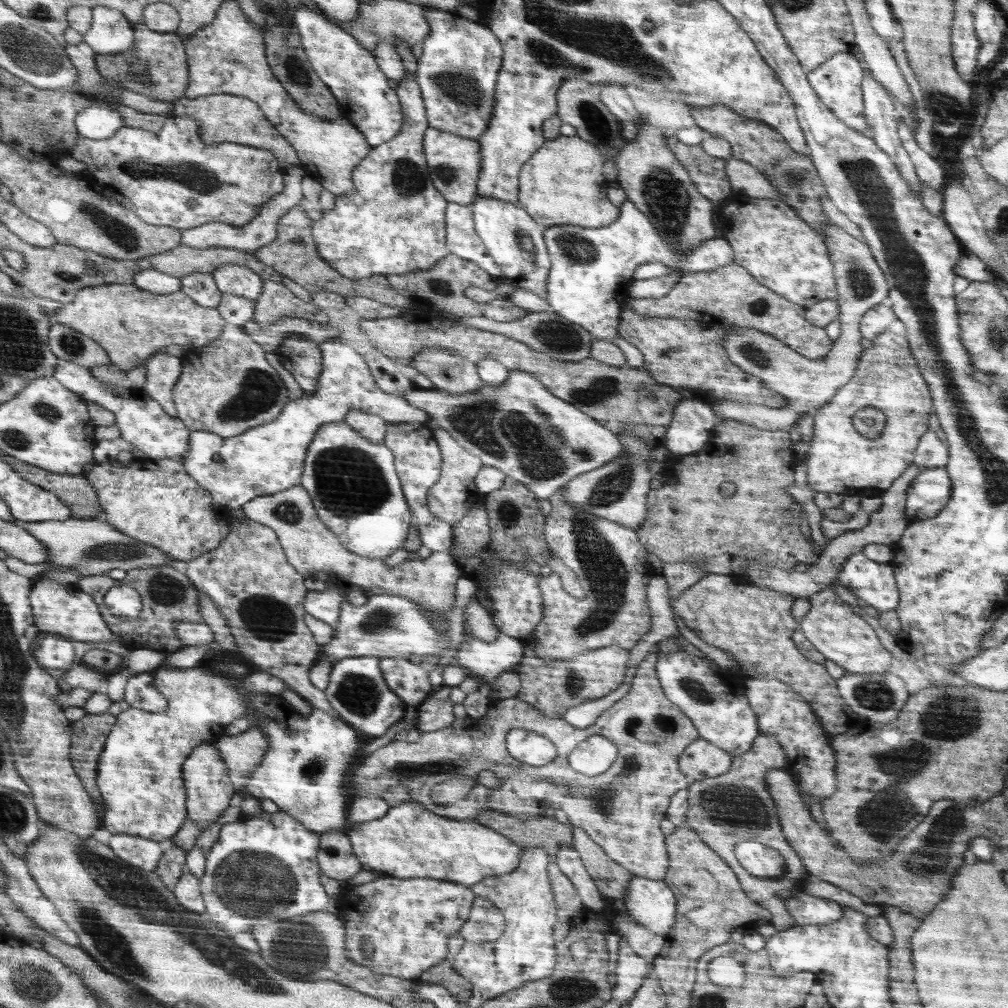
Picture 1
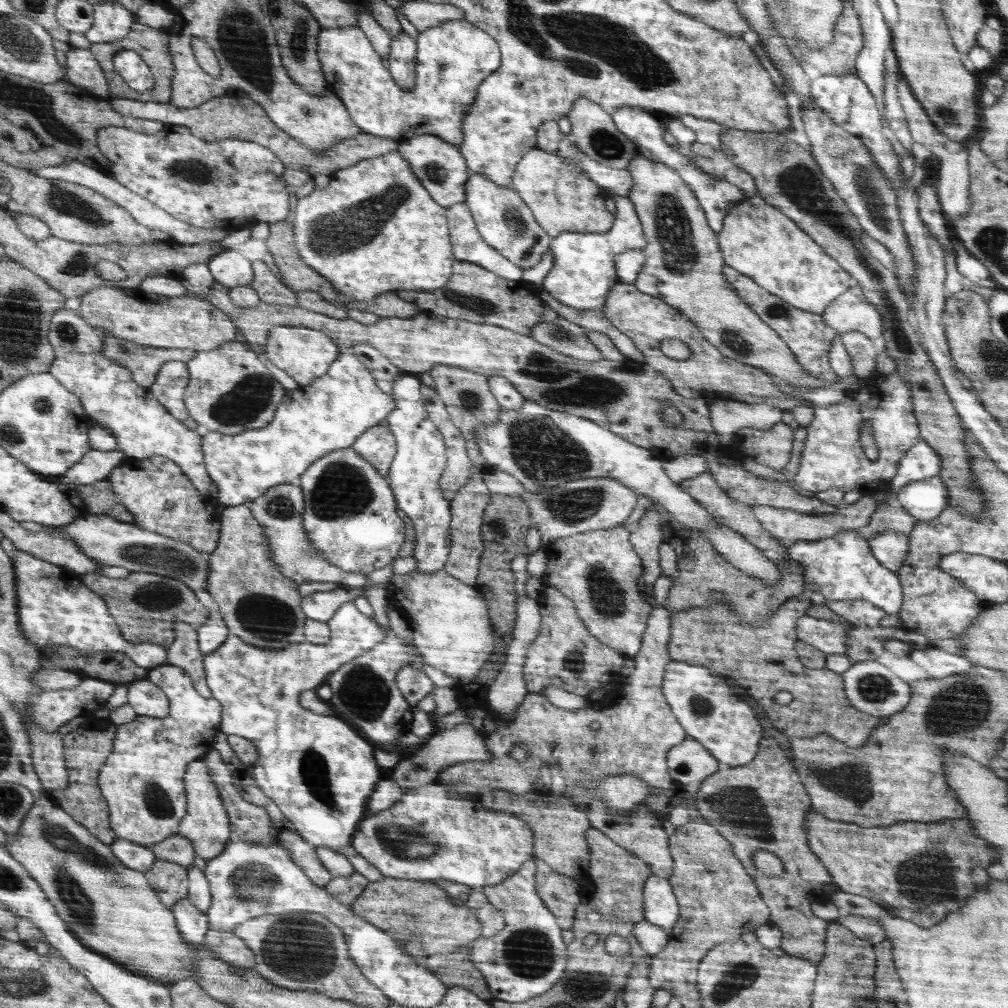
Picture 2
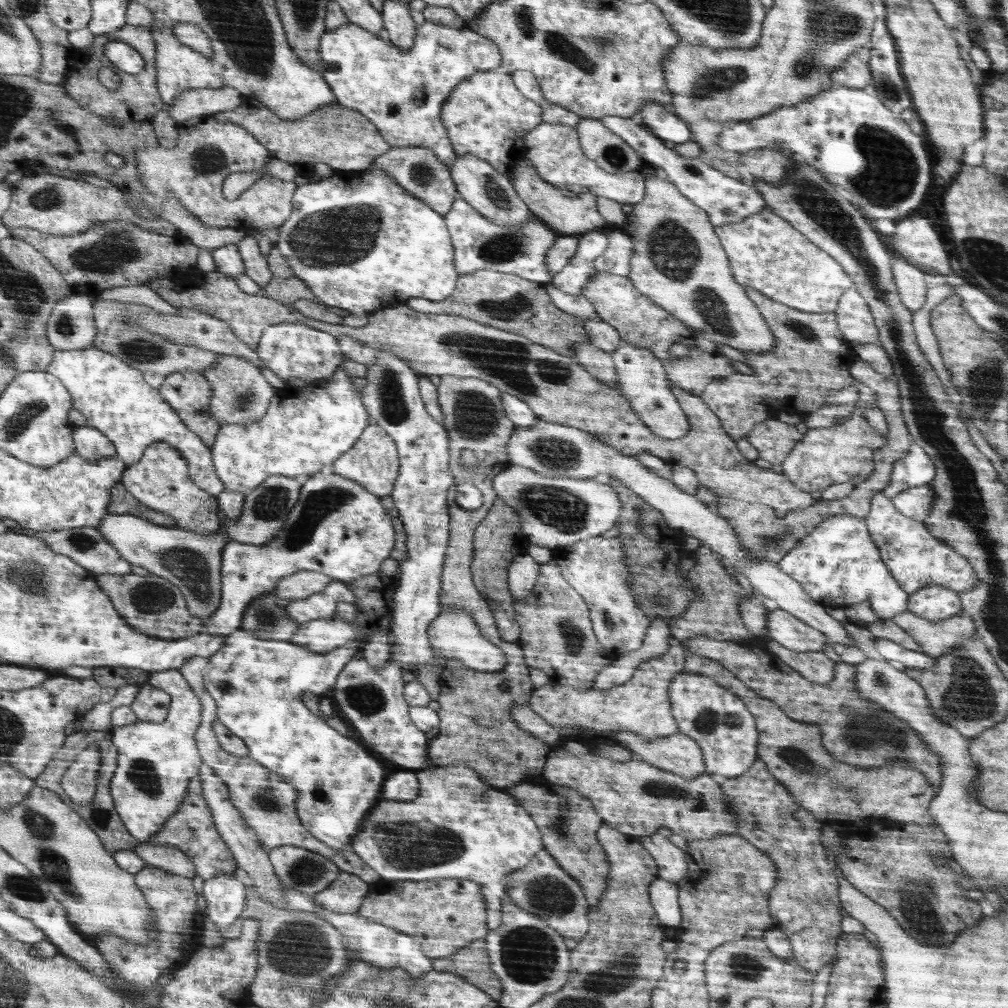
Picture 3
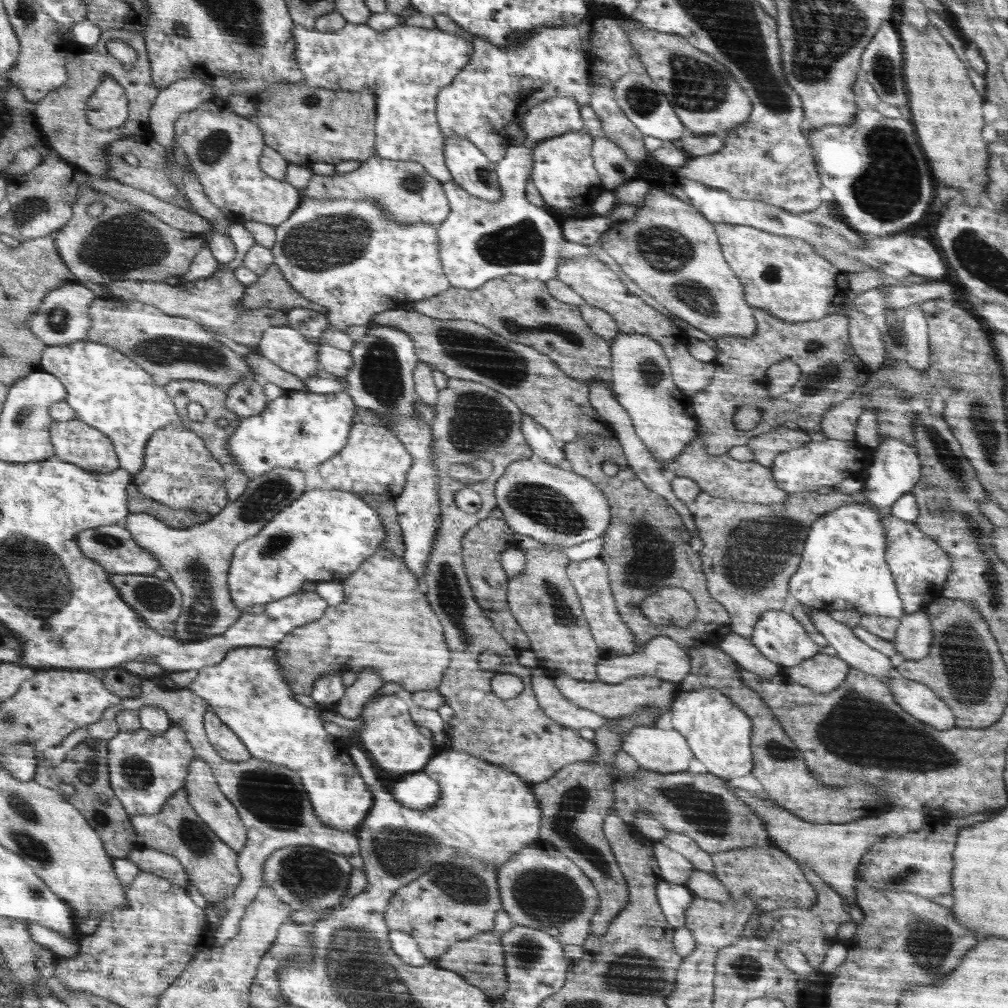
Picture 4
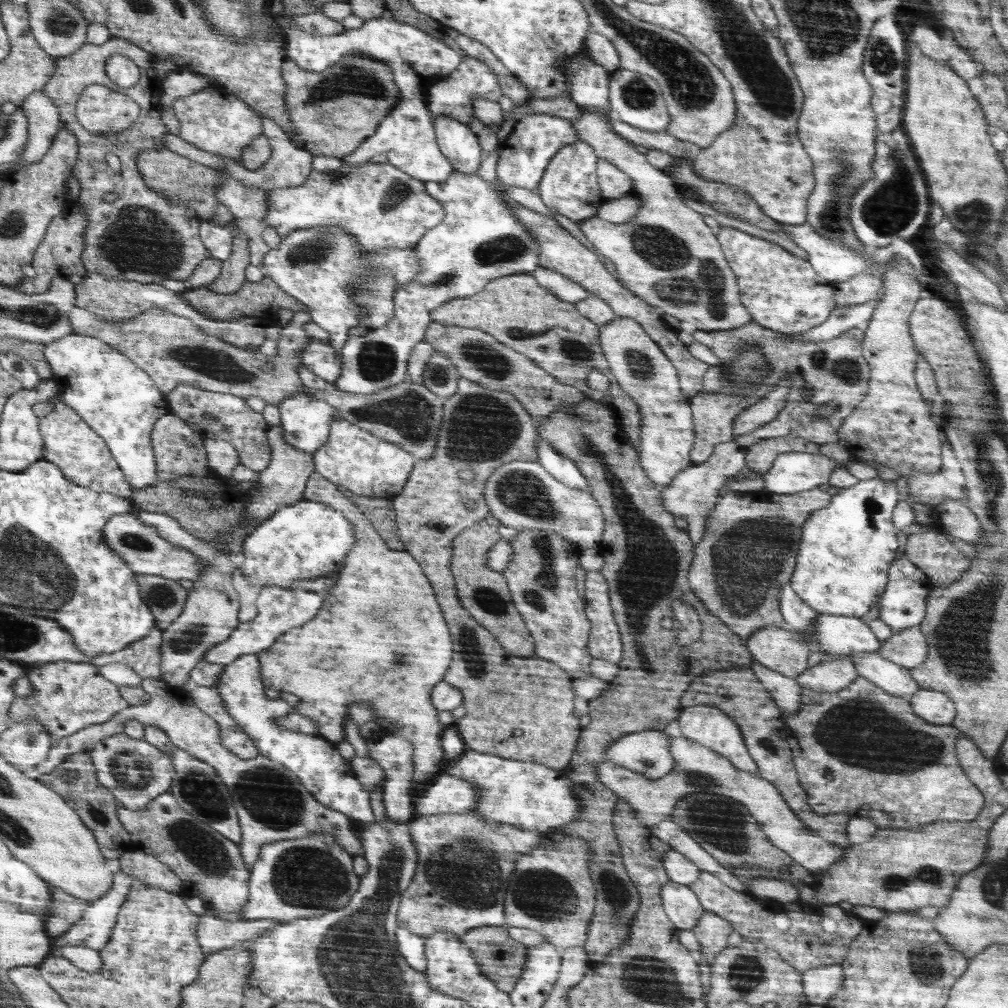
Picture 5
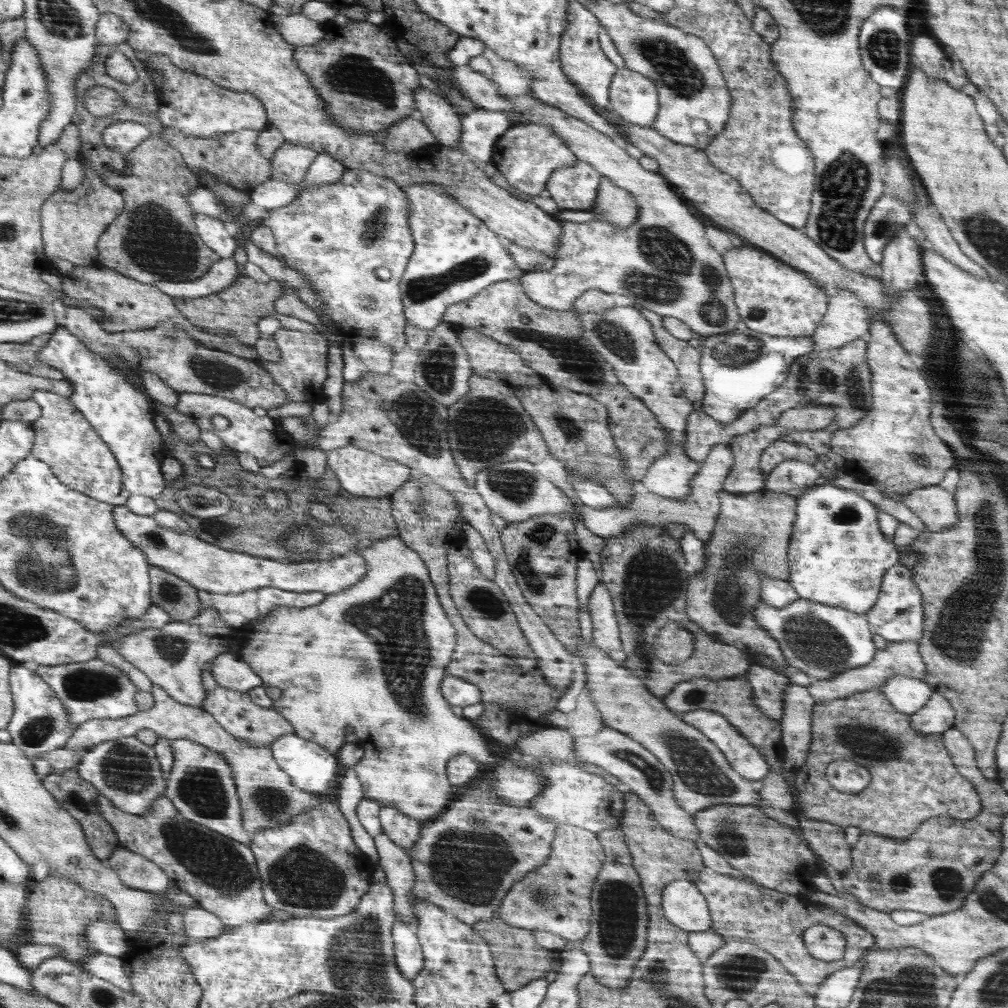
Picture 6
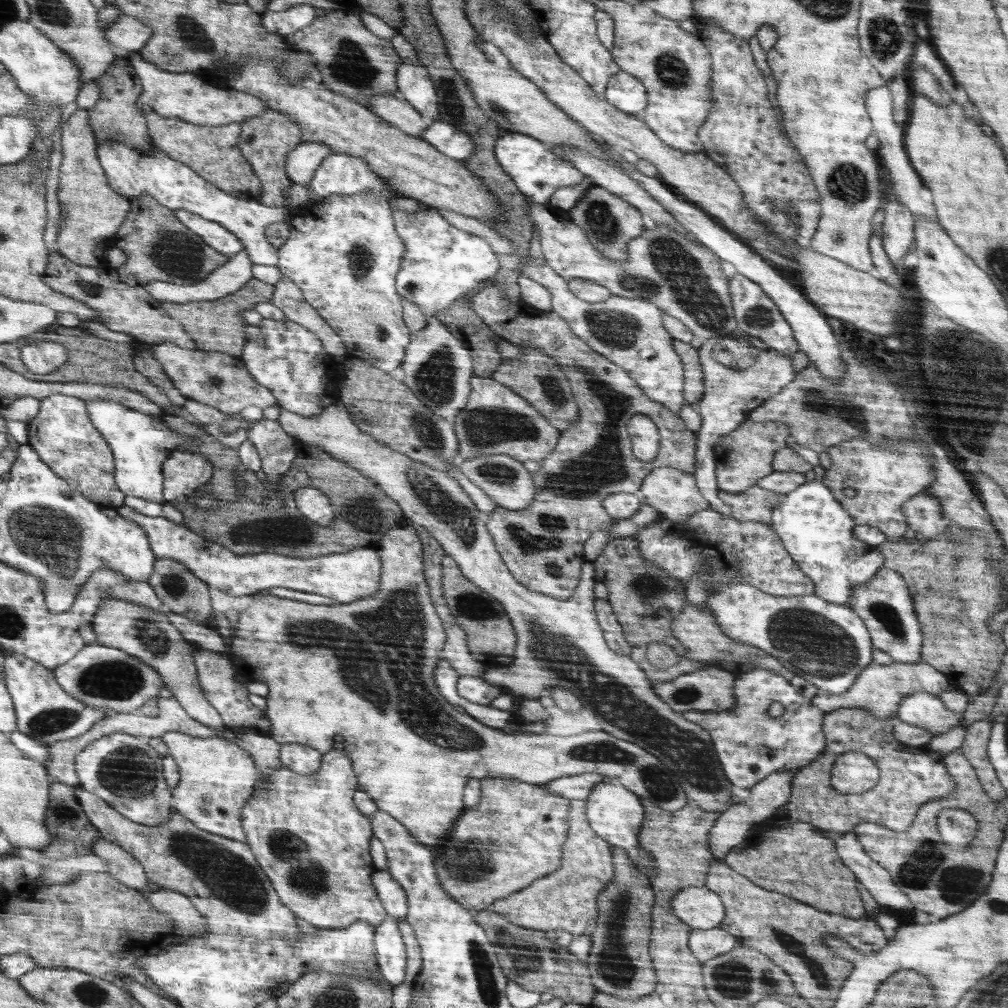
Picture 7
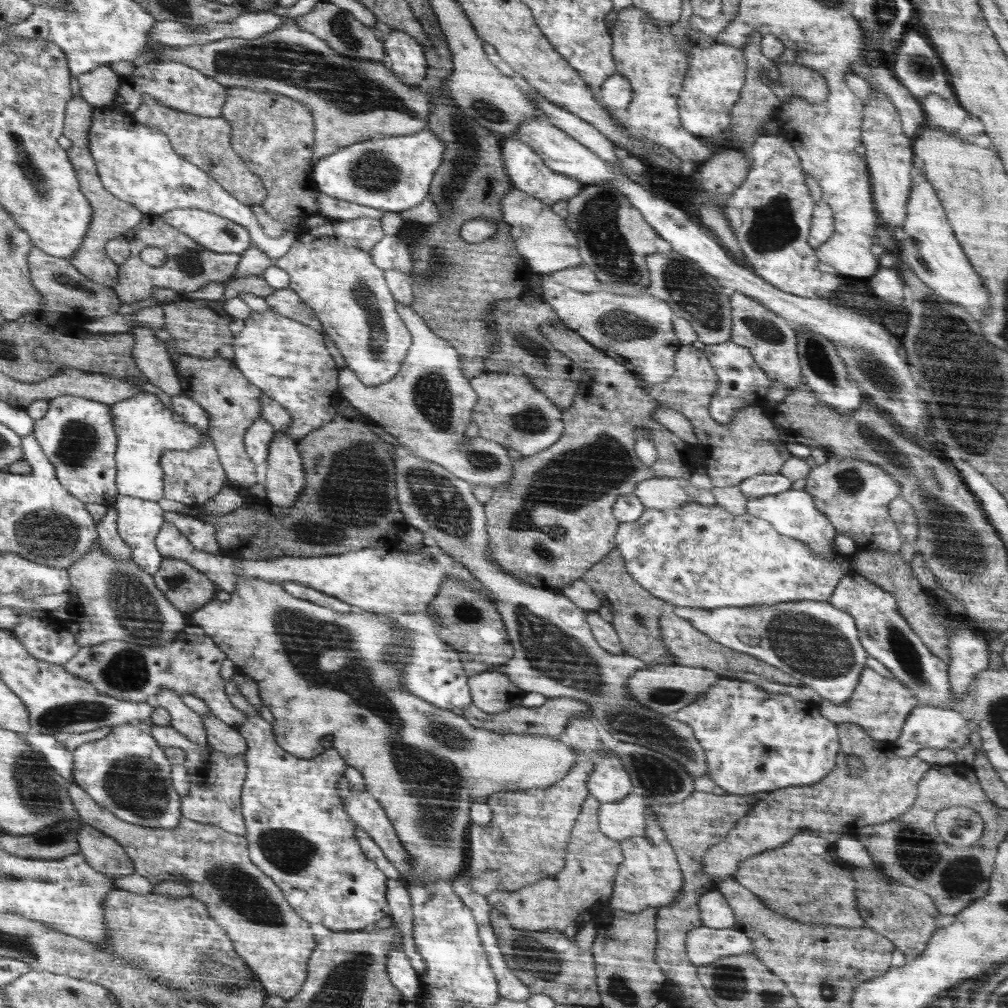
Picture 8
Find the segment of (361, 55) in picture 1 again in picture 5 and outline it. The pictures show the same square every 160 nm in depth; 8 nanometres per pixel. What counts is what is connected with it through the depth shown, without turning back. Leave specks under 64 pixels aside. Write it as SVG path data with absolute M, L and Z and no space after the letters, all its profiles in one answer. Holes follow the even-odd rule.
M387 15L365 21L358 29L346 29L332 36L308 34L296 25L281 33L288 42L288 58L299 64L304 71L322 73L348 54L367 54L378 58L380 63L388 64L395 72L395 82L402 91L399 104L371 137L354 153L341 159L344 164L361 165L368 163L375 154L385 154L388 163L421 181L442 182L451 176L454 167L439 149L438 139L435 137L434 117L430 114L427 104L429 89L439 82L439 75L445 78L455 73L459 67L462 58L456 50L444 41L432 38L432 35L426 34L419 27L394 21Z

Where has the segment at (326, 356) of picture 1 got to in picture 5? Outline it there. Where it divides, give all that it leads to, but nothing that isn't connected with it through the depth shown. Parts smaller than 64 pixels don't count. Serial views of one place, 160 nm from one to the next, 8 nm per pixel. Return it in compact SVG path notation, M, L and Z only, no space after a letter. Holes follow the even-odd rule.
M304 392L298 393L296 398L288 398L287 401L282 401L279 411L281 420L276 433L283 437L286 444L312 455L326 444L328 434L330 434L330 424L338 415L338 411L330 404L317 399L309 399Z

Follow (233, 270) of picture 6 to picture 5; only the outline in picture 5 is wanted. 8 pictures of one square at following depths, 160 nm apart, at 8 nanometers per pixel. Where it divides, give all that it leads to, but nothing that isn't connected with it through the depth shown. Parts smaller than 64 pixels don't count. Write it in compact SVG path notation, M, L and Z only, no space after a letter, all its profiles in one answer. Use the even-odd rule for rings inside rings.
M210 256L199 266L199 268L196 268L191 278L187 280L172 280L172 278L168 278L168 280L164 280L161 283L161 286L166 287L167 290L173 290L180 294L184 294L186 291L210 286L210 284L220 276L222 264L223 261Z

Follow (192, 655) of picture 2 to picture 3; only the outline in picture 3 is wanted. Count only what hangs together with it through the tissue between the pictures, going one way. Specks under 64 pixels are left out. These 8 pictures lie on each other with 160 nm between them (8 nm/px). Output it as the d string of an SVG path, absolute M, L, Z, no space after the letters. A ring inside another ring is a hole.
M192 657L180 669L184 678L187 679L187 683L203 705L203 721L195 732L196 746L203 764L211 766L215 774L224 780L234 808L240 810L240 816L258 835L262 846L265 848L265 853L284 845L316 851L337 863L340 870L355 874L368 884L379 885L381 883L379 873L373 867L369 867L355 853L355 849L350 842L344 848L334 850L327 843L320 842L320 839L306 829L299 818L299 810L297 810L296 800L298 800L299 792L296 791L296 787L286 783L286 779L272 773L266 766L258 764L250 756L238 758L235 755L228 754L227 751L223 750L223 747L220 747L218 735L214 730L215 720L218 717L218 704L215 702L215 698L212 698L211 693L207 690L206 683L203 681L203 674L207 669L207 658Z

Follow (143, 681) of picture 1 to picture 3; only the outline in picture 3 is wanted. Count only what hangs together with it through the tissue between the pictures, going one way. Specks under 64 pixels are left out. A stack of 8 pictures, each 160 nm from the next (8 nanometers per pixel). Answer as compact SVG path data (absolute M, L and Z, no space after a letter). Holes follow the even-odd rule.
M146 682L139 686L138 694L130 708L142 724L157 724L167 717L170 701L171 696L167 692Z

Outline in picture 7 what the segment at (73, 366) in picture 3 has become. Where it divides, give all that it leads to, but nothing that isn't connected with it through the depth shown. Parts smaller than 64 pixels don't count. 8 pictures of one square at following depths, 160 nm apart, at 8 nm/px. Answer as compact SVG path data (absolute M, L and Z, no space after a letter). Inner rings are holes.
M56 342L30 344L22 350L23 362L34 373L48 374L50 370L66 364L67 348ZM108 399L86 400L88 418L100 432L115 458L115 483L125 495L163 503L164 464L172 452L197 444L197 438L176 434L165 425L163 416L152 417Z

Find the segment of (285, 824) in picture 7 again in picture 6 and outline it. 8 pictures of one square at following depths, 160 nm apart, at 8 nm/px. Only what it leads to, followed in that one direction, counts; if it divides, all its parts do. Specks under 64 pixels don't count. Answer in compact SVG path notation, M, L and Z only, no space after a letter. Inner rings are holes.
M358 744L342 746L336 752L339 759L339 770L335 773L335 779L324 793L316 794L320 801L316 807L306 811L299 817L292 819L292 823L278 828L260 830L252 834L251 850L257 858L260 879L263 880L263 894L267 905L272 910L282 910L293 917L316 917L329 919L332 917L344 917L354 912L362 902L362 898L369 893L374 884L371 879L373 866L368 864L368 856L364 856L358 846L352 842L350 828L346 818L338 810L338 782L342 772L352 768L362 758L362 748Z

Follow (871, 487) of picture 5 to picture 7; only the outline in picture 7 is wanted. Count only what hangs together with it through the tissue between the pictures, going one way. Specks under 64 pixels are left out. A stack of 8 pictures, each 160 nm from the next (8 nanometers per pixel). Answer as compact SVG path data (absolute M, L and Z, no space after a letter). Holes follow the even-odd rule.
M807 480L802 486L797 486L792 492L784 494L781 503L772 510L771 519L772 527L782 541L784 549L798 564L799 569L814 583L813 594L826 602L846 605L853 588L857 584L870 582L884 566L882 553L876 550L876 547L854 536L853 530L857 524L822 481Z

